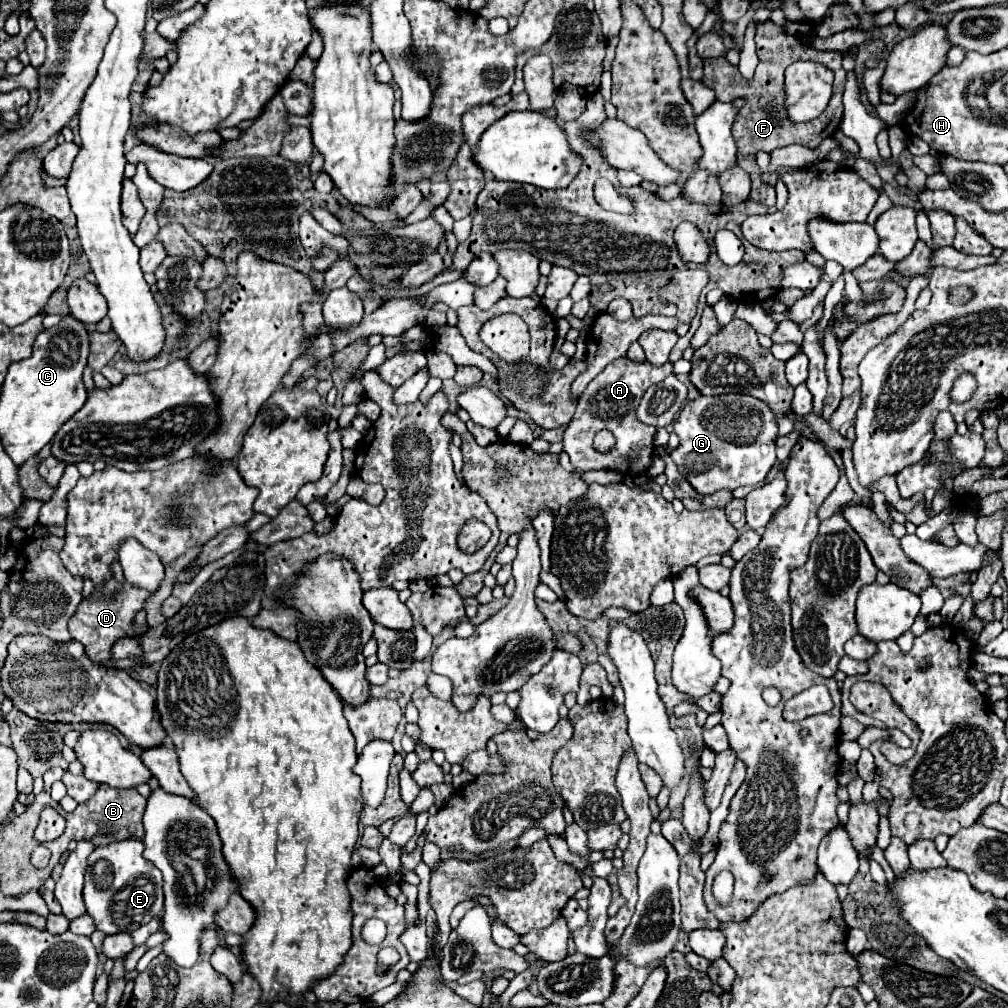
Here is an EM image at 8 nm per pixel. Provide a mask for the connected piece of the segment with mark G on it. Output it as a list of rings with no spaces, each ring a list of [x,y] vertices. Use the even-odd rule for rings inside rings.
[[[720,394],[720,396],[700,396],[692,402],[686,402],[680,410],[680,416],[674,420],[674,432],[680,438],[680,446],[670,452],[678,470],[688,478],[688,482],[700,494],[712,494],[720,488],[738,488],[744,484],[758,484],[766,478],[770,468],[776,464],[776,434],[778,424],[768,408],[758,398],[746,394]]]

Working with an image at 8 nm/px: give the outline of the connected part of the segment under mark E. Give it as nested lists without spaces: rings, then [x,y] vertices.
[[[128,838],[98,846],[90,854],[84,882],[84,902],[86,912],[96,924],[96,930],[104,934],[134,932],[152,918],[160,916],[164,908],[162,872],[152,862],[148,862],[142,852],[144,842],[138,838]]]

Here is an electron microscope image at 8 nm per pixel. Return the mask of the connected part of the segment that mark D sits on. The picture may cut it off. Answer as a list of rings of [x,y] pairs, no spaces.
[[[110,582],[102,590],[96,588],[90,598],[80,602],[76,614],[72,616],[72,620],[68,624],[68,630],[70,630],[72,638],[86,648],[86,656],[92,662],[98,664],[98,662],[110,660],[110,648],[118,638],[136,636],[136,634],[142,634],[142,632],[148,630],[148,628],[134,628],[132,626],[134,614],[138,610],[142,610],[142,604],[148,598],[150,598],[148,592],[144,592],[144,590],[140,590],[140,588],[132,586],[132,584],[120,584],[120,588],[116,592],[116,584]]]

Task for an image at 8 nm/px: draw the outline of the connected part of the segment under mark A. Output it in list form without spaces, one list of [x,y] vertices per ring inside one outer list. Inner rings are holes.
[[[628,356],[616,358],[612,364],[608,364],[582,392],[574,418],[564,430],[564,450],[570,456],[570,462],[576,472],[586,470],[618,470],[626,472],[630,476],[638,476],[648,470],[652,464],[654,454],[654,436],[656,428],[648,424],[640,424],[636,420],[636,404],[640,404],[642,394],[648,386],[662,382],[668,374],[672,374],[672,362],[666,362],[662,366],[652,366],[648,360],[636,362]],[[600,430],[610,430],[616,438],[616,444],[610,452],[598,452],[594,450],[592,442],[594,436]]]

